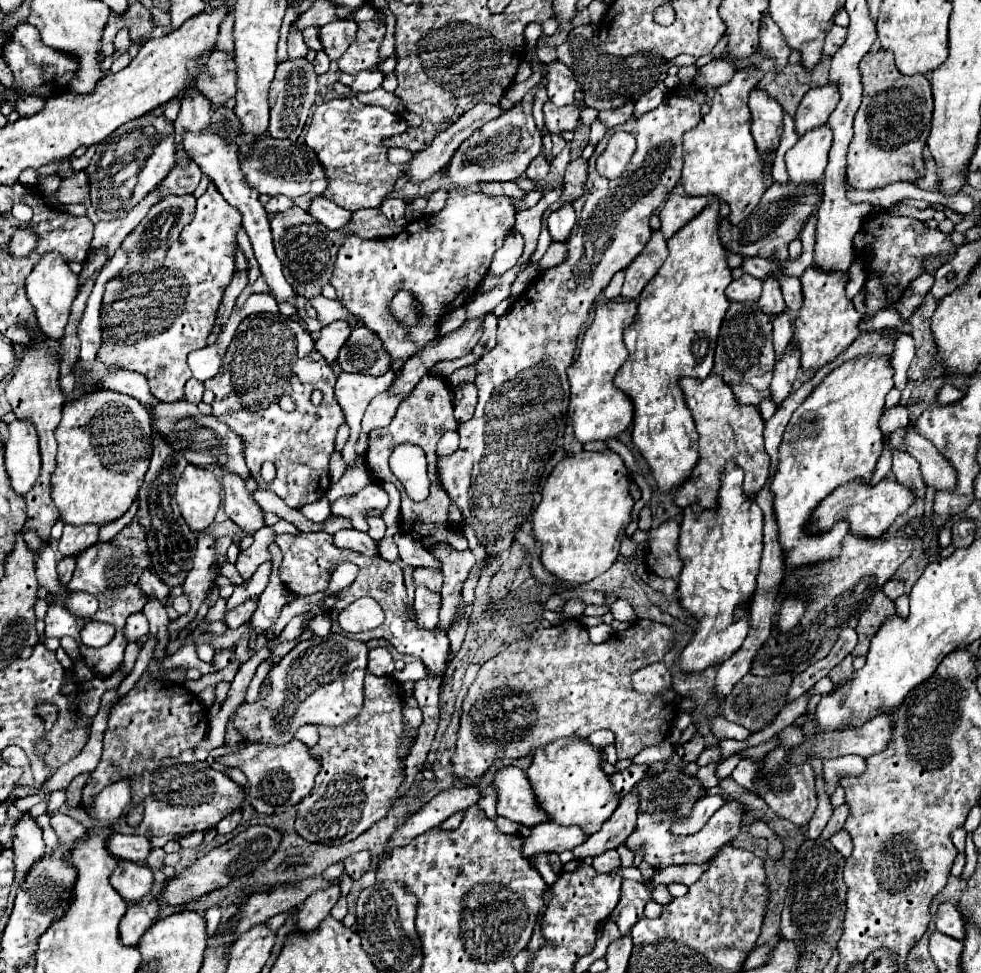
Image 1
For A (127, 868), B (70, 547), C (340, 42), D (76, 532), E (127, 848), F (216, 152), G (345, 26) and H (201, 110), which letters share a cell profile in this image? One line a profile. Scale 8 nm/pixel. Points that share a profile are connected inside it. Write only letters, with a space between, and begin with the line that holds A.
A
B D
C G
E
F
H

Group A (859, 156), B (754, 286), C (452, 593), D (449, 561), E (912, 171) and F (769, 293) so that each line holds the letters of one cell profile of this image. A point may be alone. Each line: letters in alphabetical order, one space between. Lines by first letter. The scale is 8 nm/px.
A E
B
C D
F

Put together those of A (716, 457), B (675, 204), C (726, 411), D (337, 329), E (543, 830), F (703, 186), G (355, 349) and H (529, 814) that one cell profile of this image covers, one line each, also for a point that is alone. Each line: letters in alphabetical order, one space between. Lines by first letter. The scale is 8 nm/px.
A C
B
D
E
F
G
H

